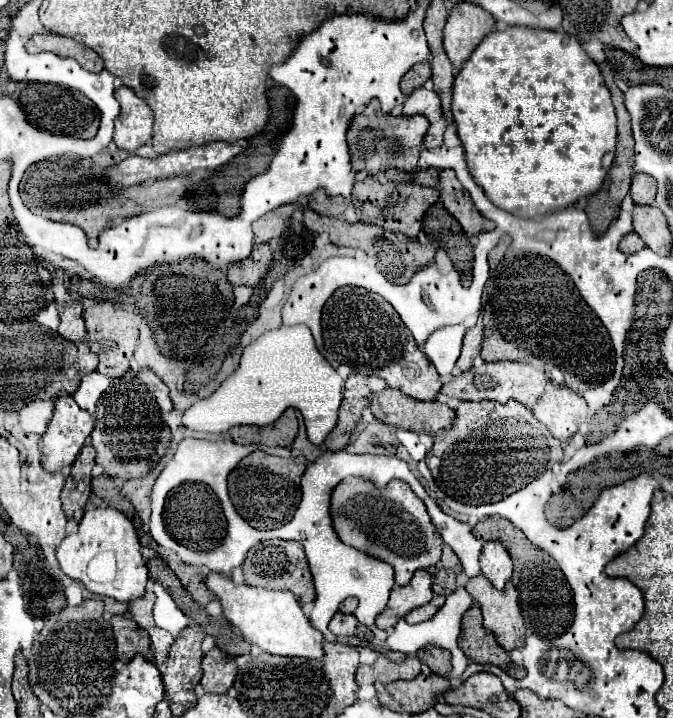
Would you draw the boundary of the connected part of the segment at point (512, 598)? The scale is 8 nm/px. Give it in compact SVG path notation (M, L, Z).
M474 576L466 590L482 608L484 628L494 632L502 648L514 650L524 644L524 618L518 606L518 592L510 582L504 590L496 590L486 576Z

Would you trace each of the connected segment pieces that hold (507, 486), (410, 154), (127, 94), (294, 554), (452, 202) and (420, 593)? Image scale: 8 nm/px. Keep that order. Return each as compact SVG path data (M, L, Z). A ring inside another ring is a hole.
M464 400L456 410L456 420L450 430L444 430L434 438L434 446L426 456L426 464L434 476L436 486L464 504L490 504L502 500L504 496L512 496L512 492L520 492L520 488L528 488L532 480L538 480L554 466L554 436L546 426L542 426L534 412L516 400L506 404L480 400L468 402Z
M370 100L362 114L352 118L348 128L348 148L350 148L350 164L354 172L378 174L388 168L398 168L412 172L418 164L418 152L422 146L422 138L428 130L428 120L424 116L390 116L382 114L378 100Z
M128 86L116 90L116 100L120 102L120 116L114 120L114 144L134 152L152 136L152 110Z
M280 538L260 542L258 546L254 546L248 552L242 568L244 568L244 578L250 586L262 586L262 588L270 588L270 590L288 590L300 600L300 604L312 602L316 598L312 574L308 570L304 548L302 548L300 542L280 540ZM254 560L256 560L256 566L252 566Z
M452 170L440 172L440 200L444 208L462 224L462 230L468 238L494 228L494 224L476 210L468 192L462 188Z
M416 570L410 584L392 588L388 606L376 616L376 626L382 628L382 630L392 628L410 610L430 602L432 596L434 596L434 592L432 592L430 574L426 570Z

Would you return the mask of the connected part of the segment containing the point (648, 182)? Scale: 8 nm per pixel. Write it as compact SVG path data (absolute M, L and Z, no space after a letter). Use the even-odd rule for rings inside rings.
M634 174L630 194L636 204L652 204L656 196L656 180L648 174Z

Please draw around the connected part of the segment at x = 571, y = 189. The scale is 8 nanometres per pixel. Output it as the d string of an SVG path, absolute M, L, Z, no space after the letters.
M506 26L504 30L494 30L490 32L480 46L476 46L476 50L472 52L472 56L462 64L460 72L454 78L454 88L452 88L452 114L454 114L454 122L456 122L456 130L458 136L462 140L464 152L466 152L466 162L468 162L468 172L472 174L472 178L476 180L476 184L480 184L480 188L484 190L486 198L500 206L502 210L520 216L520 218L534 218L534 216L542 216L546 212L552 210L560 210L566 206L572 206L572 202L578 202L578 198L594 194L608 168L612 166L614 160L614 148L616 148L616 114L614 114L614 106L610 100L610 92L604 84L602 72L596 66L596 62L582 50L580 42L566 34L566 32L556 32L556 30L542 30L542 28L528 28L528 26Z

